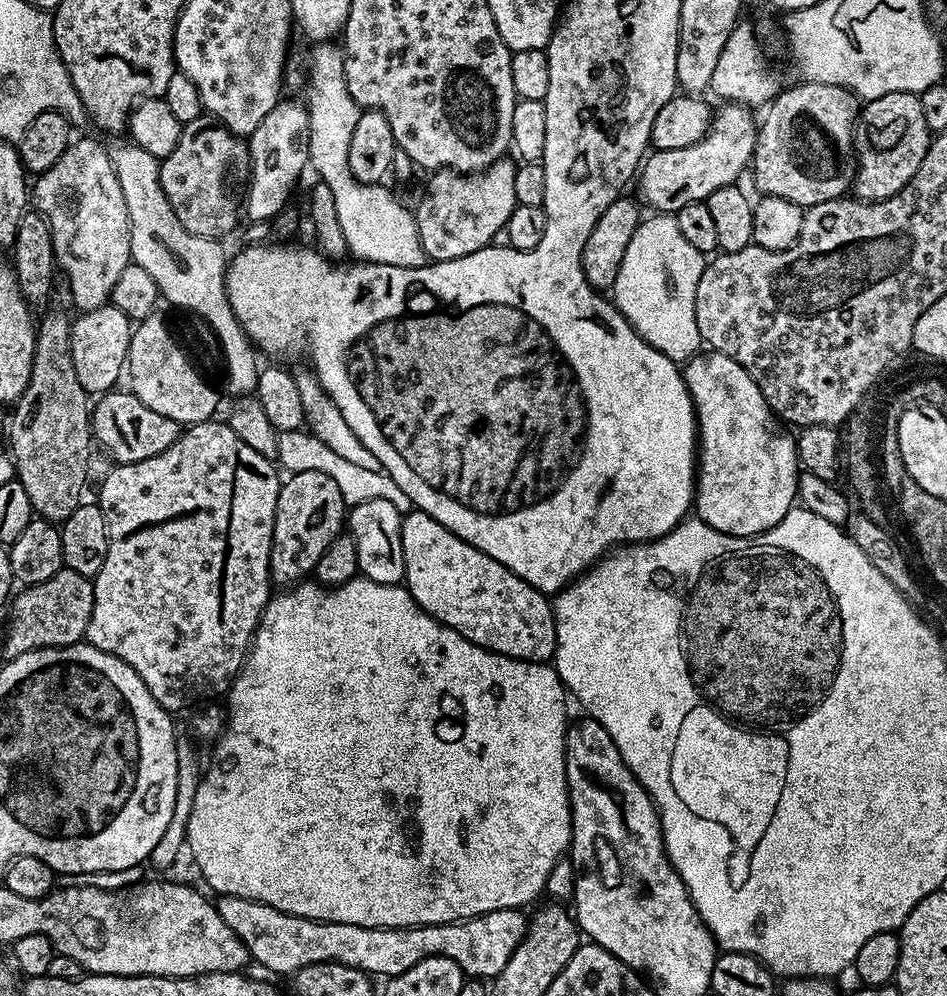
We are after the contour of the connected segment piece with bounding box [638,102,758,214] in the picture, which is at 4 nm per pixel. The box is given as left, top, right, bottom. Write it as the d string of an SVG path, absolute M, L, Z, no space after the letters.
M724 102L719 106L721 108L717 112L715 109L711 117L708 133L694 142L694 146L682 146L682 150L656 150L643 161L638 172L639 199L645 205L648 203L653 213L675 214L682 206L707 201L714 190L736 184L743 172L745 175L756 145L757 117L752 117L751 107L742 104Z

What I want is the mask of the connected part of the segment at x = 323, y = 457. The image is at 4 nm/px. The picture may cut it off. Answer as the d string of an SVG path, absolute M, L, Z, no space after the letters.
M307 430L282 432L279 433L279 438L276 460L285 473L318 470L321 474L328 475L337 484L338 491L342 494L345 505L348 506L370 502L374 498L382 498L386 502L392 503L394 510L398 510L402 514L413 511L410 498L406 498L405 492L402 491L402 486L398 486L398 482L394 482L394 478L390 478L387 472L369 471L363 466L358 466L357 463L347 461L341 455L334 454L333 450L330 450L325 442L320 441Z

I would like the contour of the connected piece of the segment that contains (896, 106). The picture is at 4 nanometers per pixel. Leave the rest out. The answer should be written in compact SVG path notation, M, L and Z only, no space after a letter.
M895 92L886 94L882 98L874 98L863 105L858 116L858 123L854 133L854 156L858 161L854 192L862 200L889 200L922 166L922 158L926 158L930 133L926 126L926 114L922 114L922 102L914 92Z

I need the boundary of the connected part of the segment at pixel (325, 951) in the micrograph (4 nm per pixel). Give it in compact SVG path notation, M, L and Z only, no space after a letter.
M217 895L214 900L218 914L230 930L238 934L238 938L246 946L249 957L256 960L264 968L272 972L288 972L295 974L301 968L315 964L342 964L351 968L361 968L369 977L384 976L391 978L410 970L410 966L418 966L422 958L441 956L450 958L450 962L458 962L458 966L468 978L495 978L510 962L510 954L518 950L522 938L528 933L529 917L519 908L499 908L490 910L481 916L471 916L468 920L455 920L449 924L419 924L413 928L371 928L370 926L354 926L350 922L322 922L302 918L294 914L286 914L269 904L241 896Z

